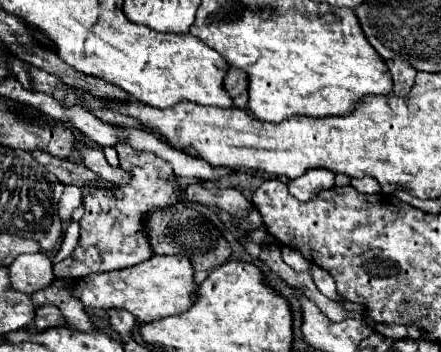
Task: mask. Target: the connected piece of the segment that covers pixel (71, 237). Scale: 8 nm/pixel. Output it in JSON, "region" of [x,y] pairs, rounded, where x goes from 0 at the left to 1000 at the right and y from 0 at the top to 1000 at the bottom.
{"region":[[[161,631],[156,648],[147,653],[147,670],[143,670],[138,705],[134,705],[134,716],[125,722],[120,750],[129,750],[129,744],[147,739],[152,727],[161,727],[161,716],[166,716],[170,699],[175,699],[175,682],[179,682],[179,636],[175,636],[175,631]]]}

